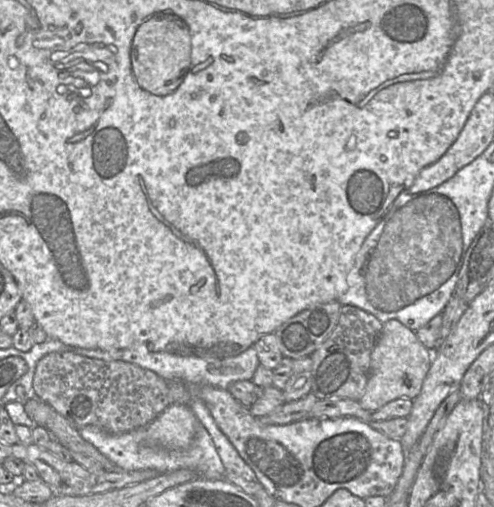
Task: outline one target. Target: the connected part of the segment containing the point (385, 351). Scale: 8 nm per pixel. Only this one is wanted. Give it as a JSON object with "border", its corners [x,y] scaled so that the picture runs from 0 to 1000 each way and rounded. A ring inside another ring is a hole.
{"border":[[[794,629],[775,637],[771,659],[751,698],[749,744],[729,787],[733,805],[755,815],[796,789],[842,785],[872,724],[877,702],[877,692],[862,686],[842,657],[810,633]]]}

